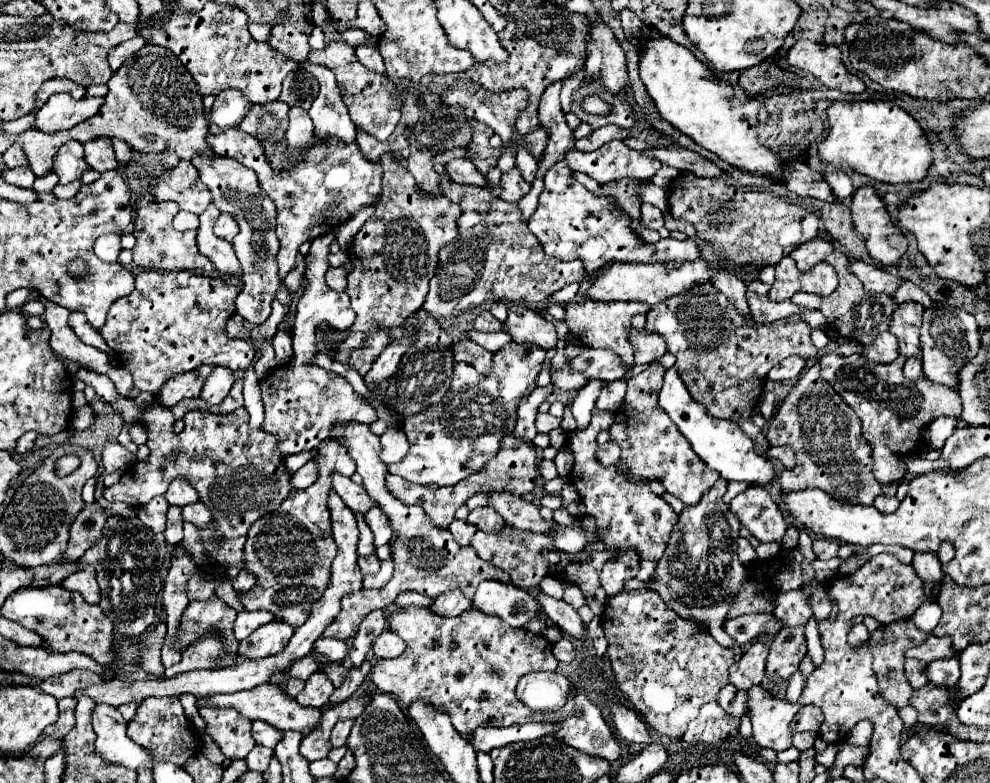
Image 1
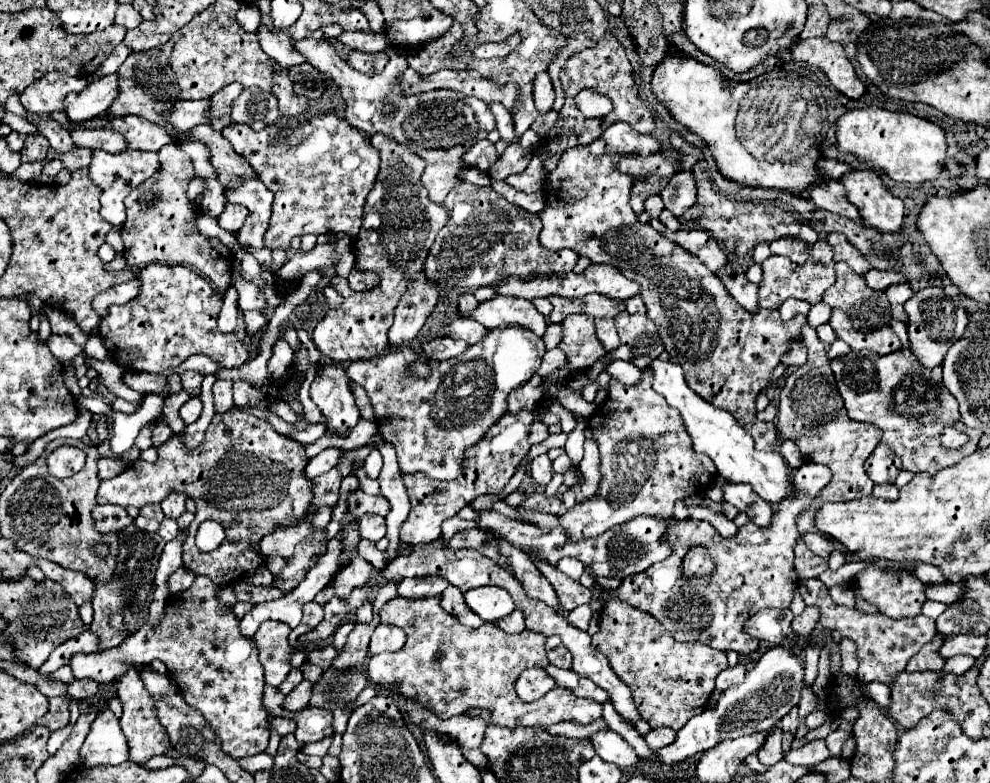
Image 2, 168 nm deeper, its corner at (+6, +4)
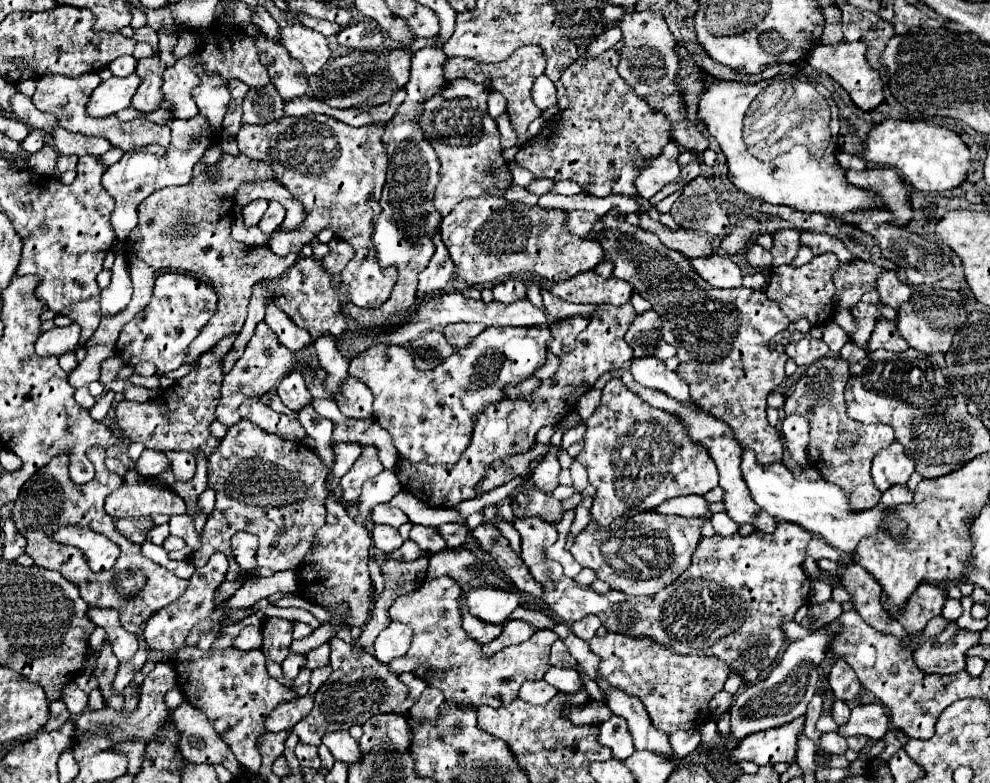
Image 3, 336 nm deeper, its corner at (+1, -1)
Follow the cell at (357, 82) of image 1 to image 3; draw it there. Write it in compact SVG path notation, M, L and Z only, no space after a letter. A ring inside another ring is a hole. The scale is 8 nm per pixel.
M403 49L389 52L389 56L387 56L387 76L395 84L407 84L409 68L411 68L411 56L407 52L403 52Z

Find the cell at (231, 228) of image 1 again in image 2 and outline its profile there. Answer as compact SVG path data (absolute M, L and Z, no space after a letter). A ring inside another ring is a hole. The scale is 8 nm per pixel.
M228 203L226 209L222 211L222 215L218 217L218 223L226 231L238 231L244 225L246 217L248 217L248 209L244 205L232 205L232 203Z

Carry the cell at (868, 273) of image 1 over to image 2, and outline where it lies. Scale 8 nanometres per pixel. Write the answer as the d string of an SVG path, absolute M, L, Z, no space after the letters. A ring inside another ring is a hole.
M830 233L826 241L832 245L836 261L846 261L858 275L864 275L866 269L872 269L870 263L866 263L864 255L854 245L850 245L842 233Z

